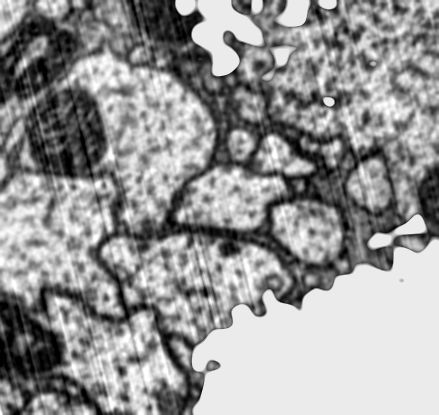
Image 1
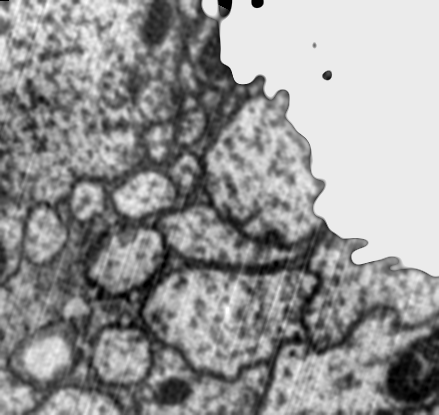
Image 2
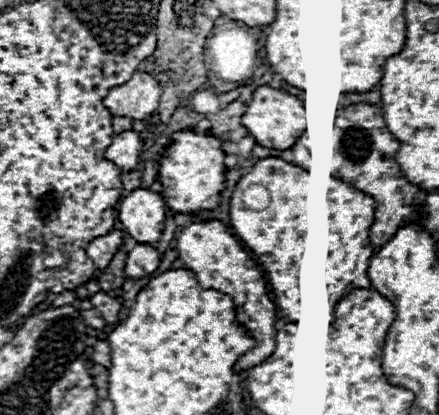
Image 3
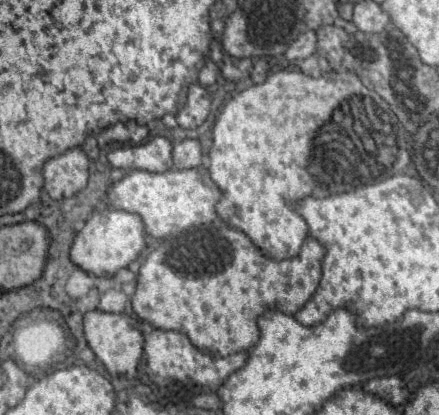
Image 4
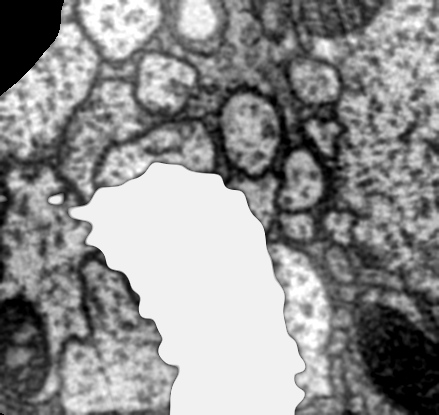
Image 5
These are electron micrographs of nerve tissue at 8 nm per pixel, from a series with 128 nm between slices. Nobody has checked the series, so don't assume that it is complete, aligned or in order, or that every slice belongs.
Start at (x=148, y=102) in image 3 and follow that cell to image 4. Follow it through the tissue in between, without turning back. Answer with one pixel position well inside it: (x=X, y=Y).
(x=64, y=177)

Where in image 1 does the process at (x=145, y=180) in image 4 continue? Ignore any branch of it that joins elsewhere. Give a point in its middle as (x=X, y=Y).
(x=228, y=197)

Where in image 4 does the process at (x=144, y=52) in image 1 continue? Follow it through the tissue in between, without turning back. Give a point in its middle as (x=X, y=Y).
(x=315, y=66)

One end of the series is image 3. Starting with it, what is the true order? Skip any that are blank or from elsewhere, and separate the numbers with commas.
3, 2, 5, 1, 4

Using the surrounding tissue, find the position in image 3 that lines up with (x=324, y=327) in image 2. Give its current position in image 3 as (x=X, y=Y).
(x=371, y=301)

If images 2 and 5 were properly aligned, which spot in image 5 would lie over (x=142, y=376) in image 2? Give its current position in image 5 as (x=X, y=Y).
(x=138, y=102)

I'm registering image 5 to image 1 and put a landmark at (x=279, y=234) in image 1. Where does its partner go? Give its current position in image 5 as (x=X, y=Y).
(x=234, y=142)

